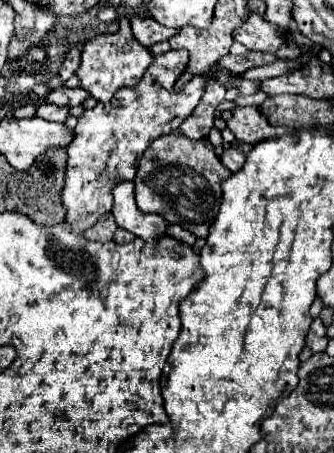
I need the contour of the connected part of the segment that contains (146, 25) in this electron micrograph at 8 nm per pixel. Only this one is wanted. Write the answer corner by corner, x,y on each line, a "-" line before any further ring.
132,16
130,26
132,26
136,40
146,48
150,48
156,42
168,40
178,32
176,28
166,28
166,26
158,24
152,16

